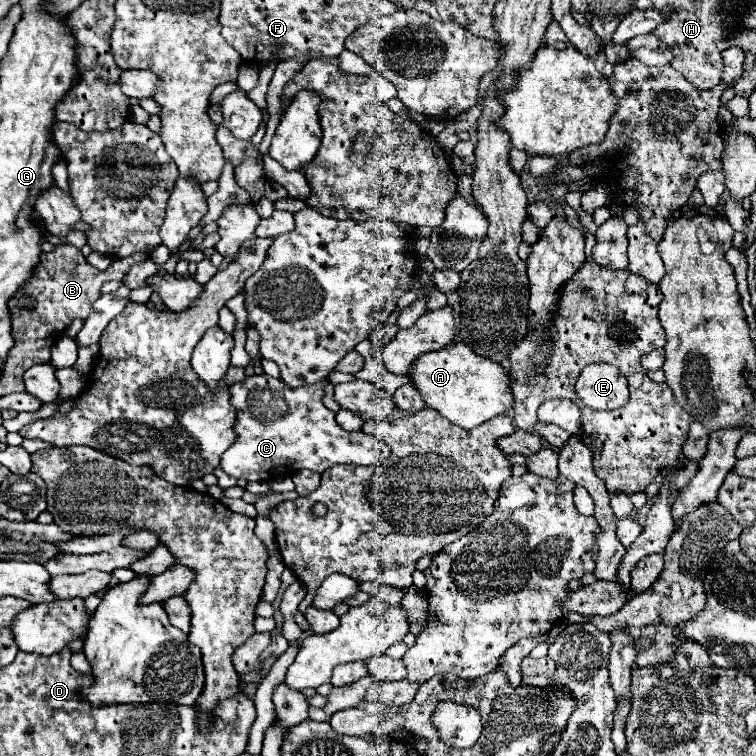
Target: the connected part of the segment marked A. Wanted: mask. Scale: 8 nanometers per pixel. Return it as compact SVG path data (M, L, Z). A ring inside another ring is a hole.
M453 342L443 350L427 352L411 366L411 382L421 392L425 404L453 424L469 430L513 408L511 374L499 362L473 352L469 344Z

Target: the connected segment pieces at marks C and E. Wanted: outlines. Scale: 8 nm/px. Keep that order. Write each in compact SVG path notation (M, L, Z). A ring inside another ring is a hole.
M255 374L245 378L243 382L235 382L229 386L231 394L231 406L237 410L235 420L235 442L227 452L221 456L221 468L229 476L245 478L249 482L255 480L271 480L273 476L279 476L281 472L297 472L303 468L309 468L313 472L323 472L331 468L331 464L337 462L349 462L349 464L379 464L389 456L389 448L383 440L377 440L375 436L369 436L365 432L345 432L335 422L335 412L325 408L323 394L325 394L327 380L319 384L305 384L299 388L289 388L281 378L271 378L269 374Z
M589 364L583 368L575 392L581 404L593 410L613 410L629 400L627 378L611 364Z

